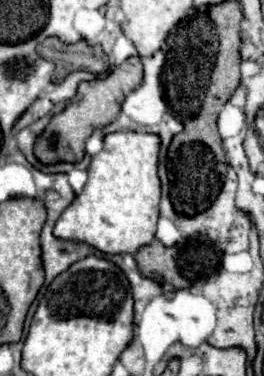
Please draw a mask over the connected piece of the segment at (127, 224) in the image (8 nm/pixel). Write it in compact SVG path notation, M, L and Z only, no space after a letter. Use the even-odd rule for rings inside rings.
M120 131L104 137L104 147L98 155L92 157L88 167L88 181L80 195L66 207L60 215L54 235L64 241L80 241L96 247L106 255L136 253L140 247L148 245L155 238L158 223L158 205L160 205L160 179L158 179L158 151L160 137L150 133Z

